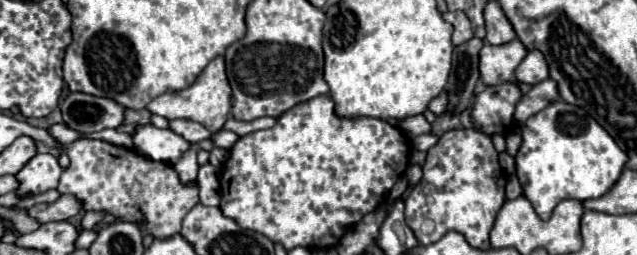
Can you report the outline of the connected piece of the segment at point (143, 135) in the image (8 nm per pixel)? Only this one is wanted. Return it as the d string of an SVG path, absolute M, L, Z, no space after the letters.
M151 123L137 125L131 139L133 139L135 151L155 161L167 161L167 163L177 163L183 151L187 151L191 145L171 129L157 129Z

